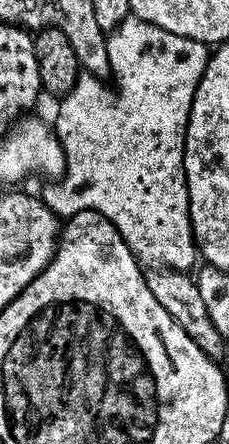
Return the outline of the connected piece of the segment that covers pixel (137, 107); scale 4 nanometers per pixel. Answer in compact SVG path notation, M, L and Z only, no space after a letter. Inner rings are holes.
M128 17L117 25L115 30L107 35L107 52L109 53L109 65L111 75L115 83L119 86L119 92L114 95L112 88L108 86L102 78L97 77L97 85L100 85L99 103L66 103L60 98L57 103L59 112L55 115L53 130L59 136L59 143L63 146L63 156L67 162L67 170L63 172L58 181L51 181L44 191L41 191L41 198L45 206L55 214L56 217L70 217L82 211L96 211L107 218L121 233L123 240L129 245L129 249L135 254L135 258L143 265L162 265L171 271L190 272L196 266L195 259L200 258L198 247L195 246L195 234L191 224L191 214L189 213L189 189L187 188L187 178L185 177L185 141L187 140L187 122L189 121L189 109L193 105L193 97L197 85L207 68L209 58L208 44L181 37L177 33L169 33L169 29L161 29L149 21L141 21L134 17Z

